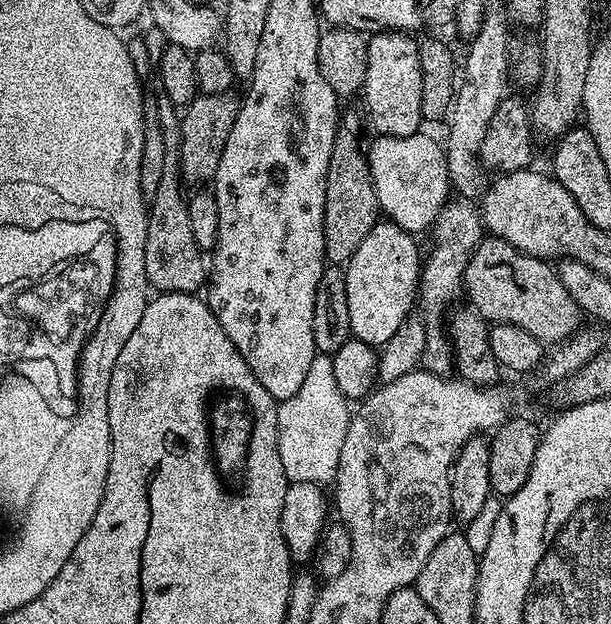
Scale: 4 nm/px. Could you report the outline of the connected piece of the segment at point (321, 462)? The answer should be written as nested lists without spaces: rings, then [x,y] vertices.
[[[317,354],[307,369],[303,385],[295,397],[280,400],[277,409],[277,440],[279,461],[283,461],[283,473],[290,480],[332,484],[337,478],[339,453],[343,453],[343,440],[351,418],[351,403],[335,382],[333,356]]]

